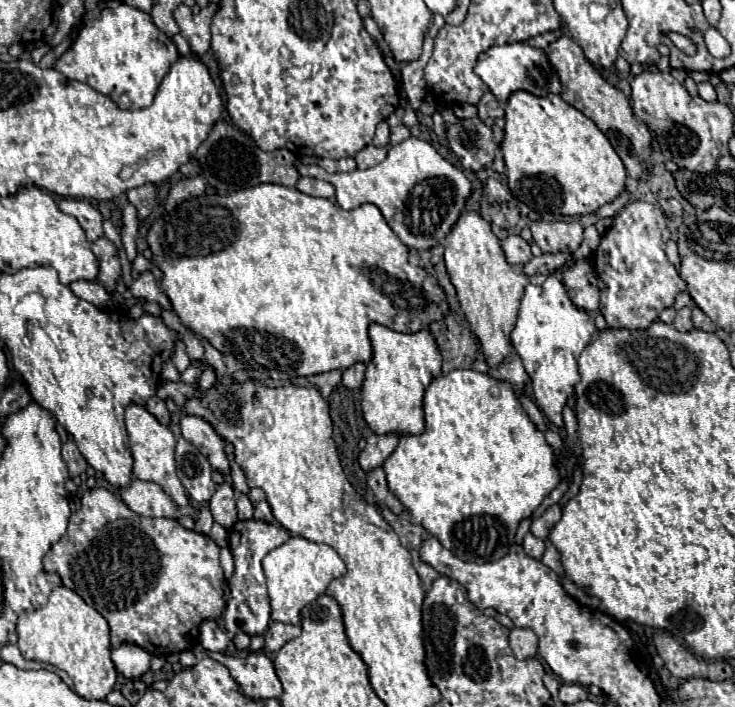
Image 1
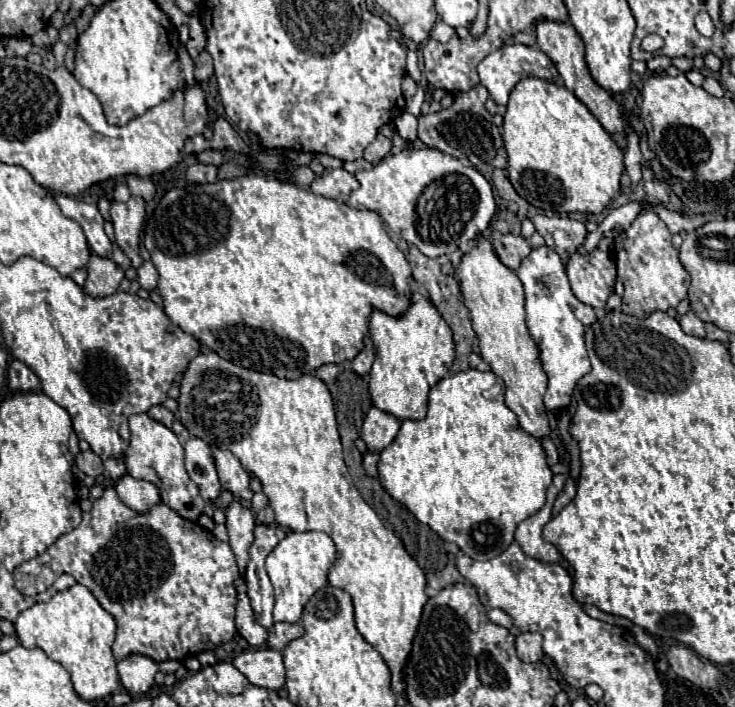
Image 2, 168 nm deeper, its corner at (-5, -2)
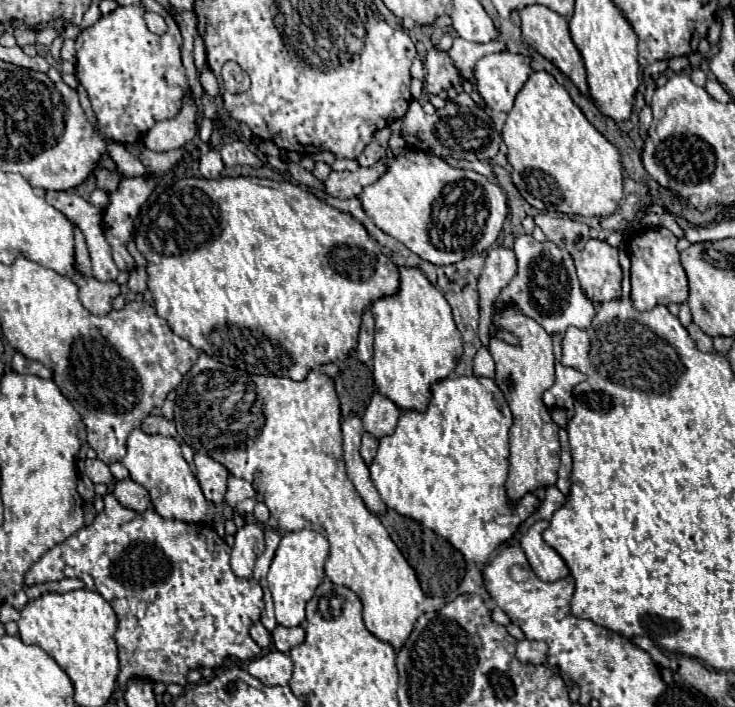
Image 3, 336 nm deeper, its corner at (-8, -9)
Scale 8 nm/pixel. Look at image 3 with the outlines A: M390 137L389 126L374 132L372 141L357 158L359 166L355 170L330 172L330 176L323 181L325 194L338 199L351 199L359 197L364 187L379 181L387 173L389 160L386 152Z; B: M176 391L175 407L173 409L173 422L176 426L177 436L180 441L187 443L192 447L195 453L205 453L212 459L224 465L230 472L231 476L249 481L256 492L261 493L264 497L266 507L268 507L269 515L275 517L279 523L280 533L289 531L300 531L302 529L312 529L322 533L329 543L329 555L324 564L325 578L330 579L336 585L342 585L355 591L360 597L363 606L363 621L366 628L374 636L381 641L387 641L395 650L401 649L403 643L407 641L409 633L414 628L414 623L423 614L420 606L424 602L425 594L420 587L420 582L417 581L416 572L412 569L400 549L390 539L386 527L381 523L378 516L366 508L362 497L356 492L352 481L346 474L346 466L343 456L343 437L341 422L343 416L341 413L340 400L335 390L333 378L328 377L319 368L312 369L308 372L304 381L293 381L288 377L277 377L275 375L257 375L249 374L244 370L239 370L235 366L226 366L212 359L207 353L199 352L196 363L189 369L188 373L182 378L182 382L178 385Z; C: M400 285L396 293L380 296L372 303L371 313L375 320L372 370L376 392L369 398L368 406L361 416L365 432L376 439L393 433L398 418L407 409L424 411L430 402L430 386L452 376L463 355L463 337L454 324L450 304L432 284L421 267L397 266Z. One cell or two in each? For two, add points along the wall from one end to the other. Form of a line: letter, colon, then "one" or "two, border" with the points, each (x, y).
A: two, border (385, 156), (383, 155), (370, 166), (359, 166)
B: one
C: two, border (376, 391), (387, 396), (403, 410)

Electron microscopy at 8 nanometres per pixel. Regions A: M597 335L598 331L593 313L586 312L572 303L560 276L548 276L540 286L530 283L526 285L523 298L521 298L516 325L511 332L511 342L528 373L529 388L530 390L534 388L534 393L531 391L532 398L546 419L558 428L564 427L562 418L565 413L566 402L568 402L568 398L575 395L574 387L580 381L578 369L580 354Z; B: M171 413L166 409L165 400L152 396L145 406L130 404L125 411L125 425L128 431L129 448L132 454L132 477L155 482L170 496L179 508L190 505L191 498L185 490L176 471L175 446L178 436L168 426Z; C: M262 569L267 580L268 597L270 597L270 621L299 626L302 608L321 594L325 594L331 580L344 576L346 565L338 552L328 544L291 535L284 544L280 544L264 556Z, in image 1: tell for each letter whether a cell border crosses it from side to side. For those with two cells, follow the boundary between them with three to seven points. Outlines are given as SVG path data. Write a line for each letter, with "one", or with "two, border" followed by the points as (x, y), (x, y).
A: one
B: two, border (145, 406), (161, 423), (167, 426)
C: one

